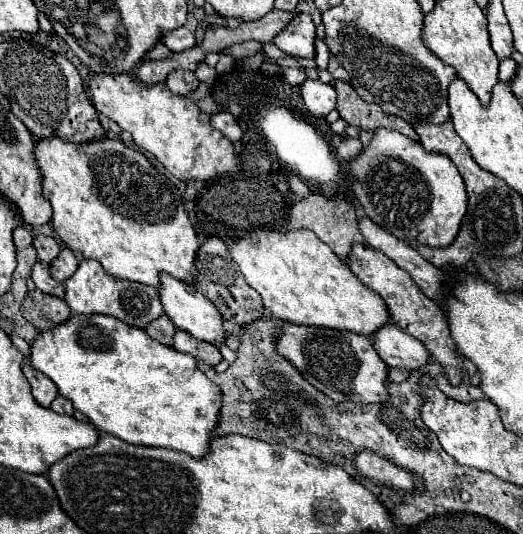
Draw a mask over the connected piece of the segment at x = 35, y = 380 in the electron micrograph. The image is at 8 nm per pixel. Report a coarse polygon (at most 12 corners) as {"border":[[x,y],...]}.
{"border":[[29,363],[23,373],[31,383],[35,401],[49,407],[57,387]]}

